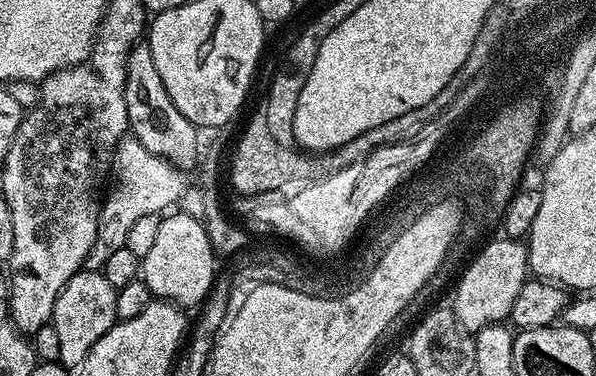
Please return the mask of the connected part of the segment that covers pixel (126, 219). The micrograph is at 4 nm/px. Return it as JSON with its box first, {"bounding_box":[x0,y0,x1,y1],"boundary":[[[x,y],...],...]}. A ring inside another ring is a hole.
{"bounding_box":[88,139,187,271],"boundary":[[[122,139],[117,144],[115,154],[115,169],[121,172],[121,182],[117,185],[117,197],[104,198],[97,214],[97,230],[95,243],[89,252],[88,268],[98,271],[104,270],[111,255],[127,243],[127,231],[142,215],[152,213],[164,214],[172,210],[187,192],[186,174],[164,161],[159,155],[151,155],[147,147],[136,139]]]}

